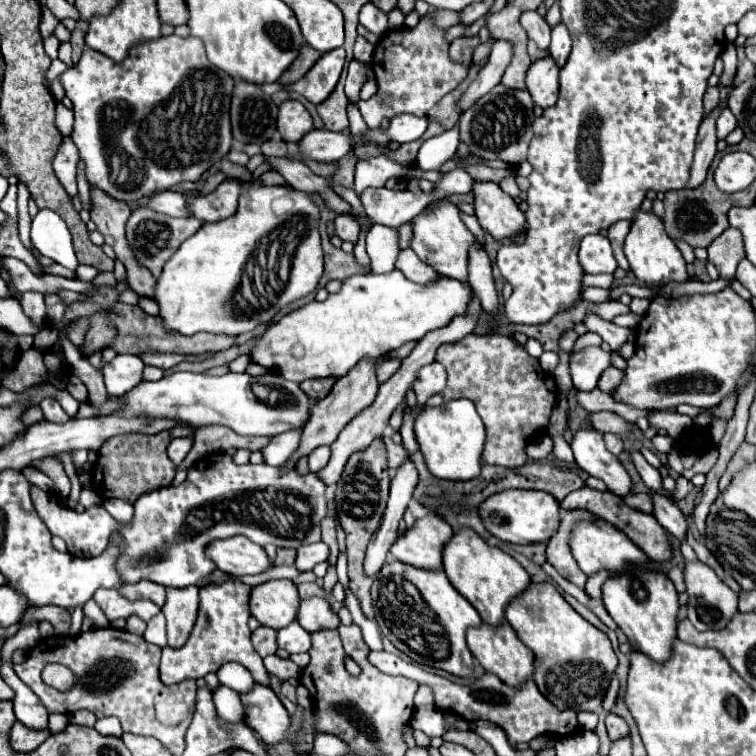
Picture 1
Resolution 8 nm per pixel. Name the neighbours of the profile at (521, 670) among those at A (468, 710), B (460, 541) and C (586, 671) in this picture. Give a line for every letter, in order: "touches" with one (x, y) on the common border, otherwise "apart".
A: touches (504, 682)
B: touches (492, 625)
C: touches (524, 644)

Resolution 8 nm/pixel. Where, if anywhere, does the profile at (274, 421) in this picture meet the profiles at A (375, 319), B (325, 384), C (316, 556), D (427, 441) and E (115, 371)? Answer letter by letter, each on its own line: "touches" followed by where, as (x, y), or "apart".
A: touches (285, 377)
B: touches (304, 391)
C: apart
D: apart
E: touches (130, 389)

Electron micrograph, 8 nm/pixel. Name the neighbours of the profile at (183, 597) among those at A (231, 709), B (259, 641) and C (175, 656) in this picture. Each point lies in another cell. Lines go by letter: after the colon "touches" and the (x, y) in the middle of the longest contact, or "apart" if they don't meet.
A: apart
B: apart
C: touches (192, 625)

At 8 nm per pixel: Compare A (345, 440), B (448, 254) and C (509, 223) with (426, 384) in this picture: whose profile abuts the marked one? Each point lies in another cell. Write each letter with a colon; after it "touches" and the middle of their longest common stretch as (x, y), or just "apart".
A: touches (418, 371)
B: apart
C: apart

